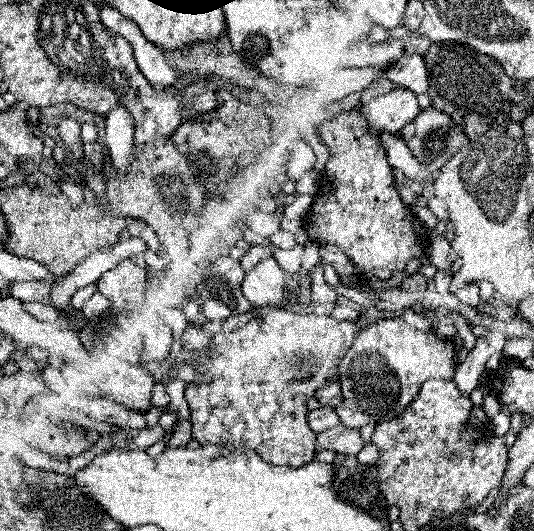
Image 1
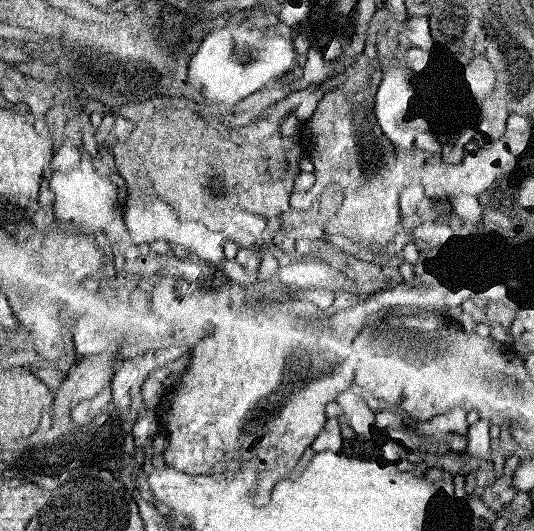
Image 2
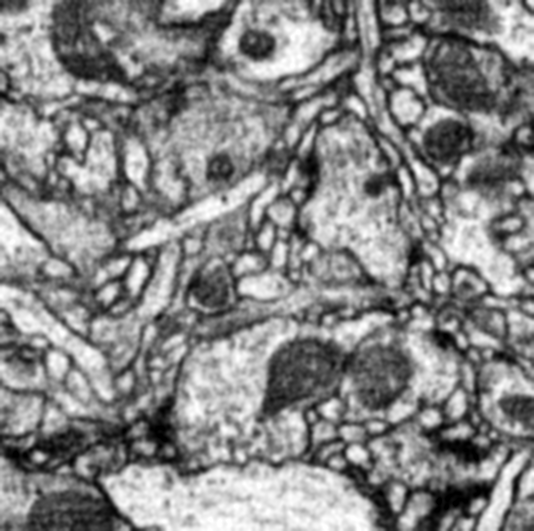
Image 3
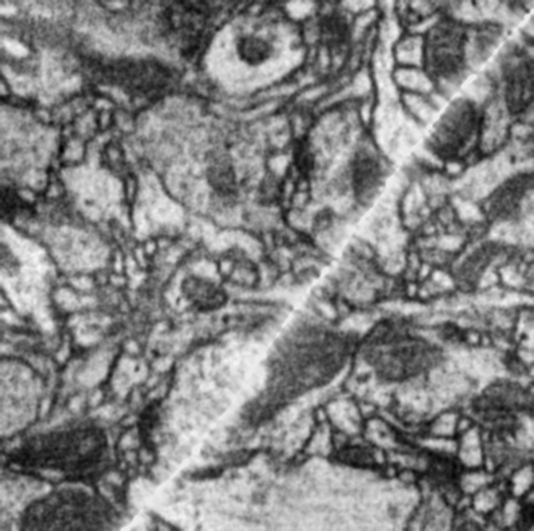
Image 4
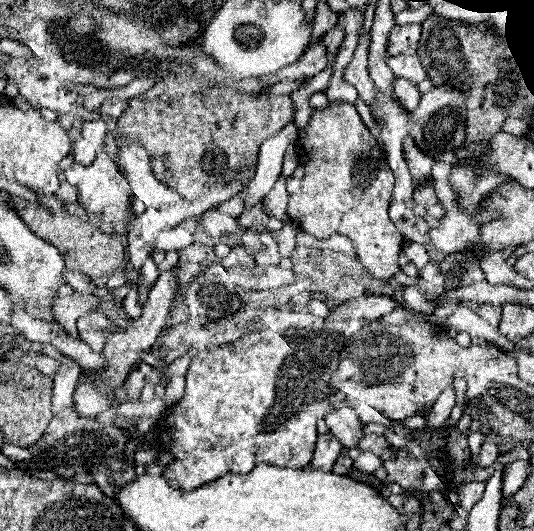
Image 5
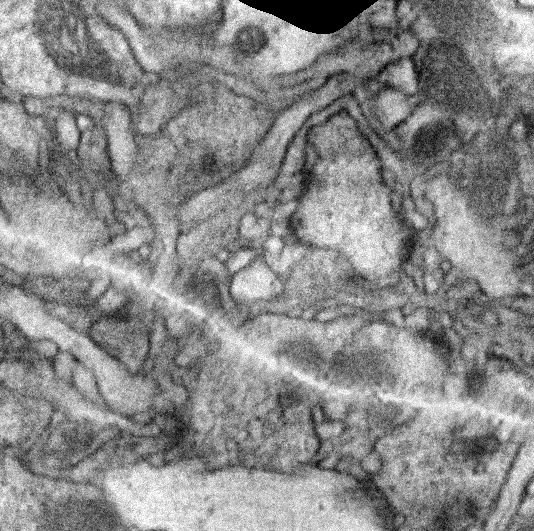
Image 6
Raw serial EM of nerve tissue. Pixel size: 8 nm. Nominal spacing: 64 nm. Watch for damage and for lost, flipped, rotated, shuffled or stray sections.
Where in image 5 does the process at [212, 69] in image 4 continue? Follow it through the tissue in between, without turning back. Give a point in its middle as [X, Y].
[253, 36]

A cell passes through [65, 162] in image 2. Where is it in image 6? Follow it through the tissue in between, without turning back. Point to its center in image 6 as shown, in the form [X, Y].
[68, 135]

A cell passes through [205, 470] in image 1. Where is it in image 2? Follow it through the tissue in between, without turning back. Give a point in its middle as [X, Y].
[361, 520]

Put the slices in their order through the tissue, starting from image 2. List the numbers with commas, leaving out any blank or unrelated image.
2, 4, 5, 3, 6, 1

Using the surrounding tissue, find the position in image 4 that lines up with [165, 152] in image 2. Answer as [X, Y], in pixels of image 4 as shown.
[173, 148]

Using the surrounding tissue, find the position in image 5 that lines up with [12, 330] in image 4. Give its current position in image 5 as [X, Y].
[24, 334]

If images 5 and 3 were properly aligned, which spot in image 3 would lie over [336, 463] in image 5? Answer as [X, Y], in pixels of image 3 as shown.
[328, 454]

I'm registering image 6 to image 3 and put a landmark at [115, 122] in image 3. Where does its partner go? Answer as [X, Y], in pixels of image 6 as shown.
[107, 119]

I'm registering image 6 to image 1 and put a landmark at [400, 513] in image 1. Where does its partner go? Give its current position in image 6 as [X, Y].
[404, 521]

